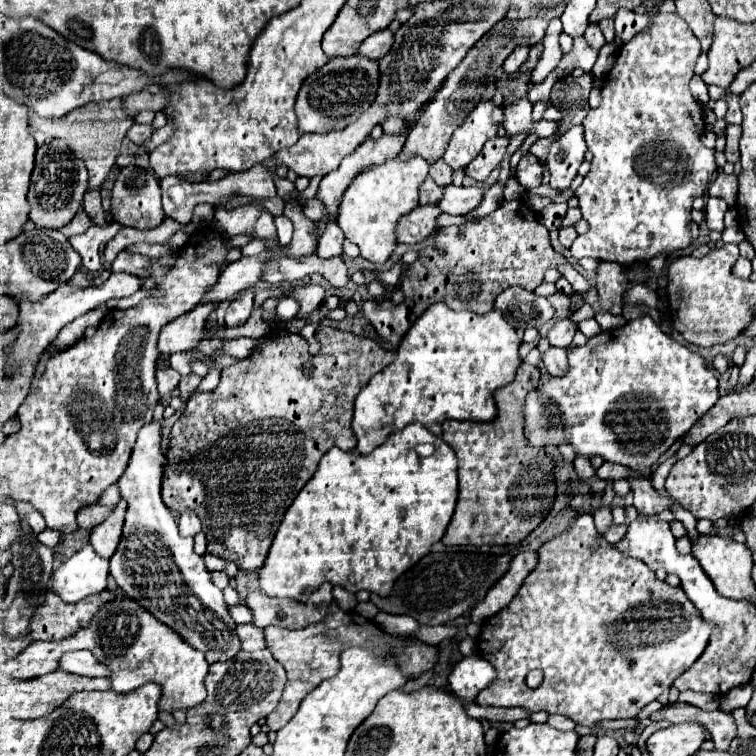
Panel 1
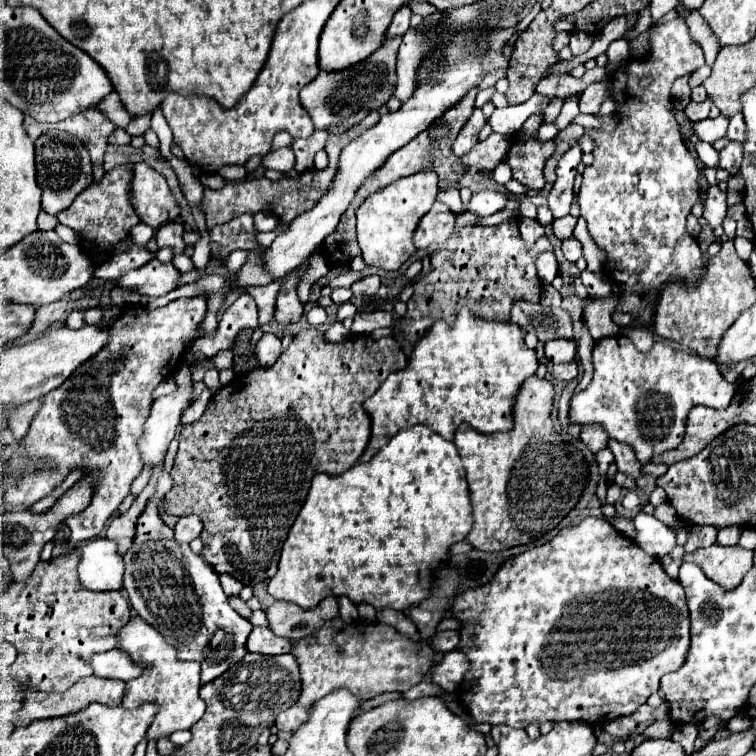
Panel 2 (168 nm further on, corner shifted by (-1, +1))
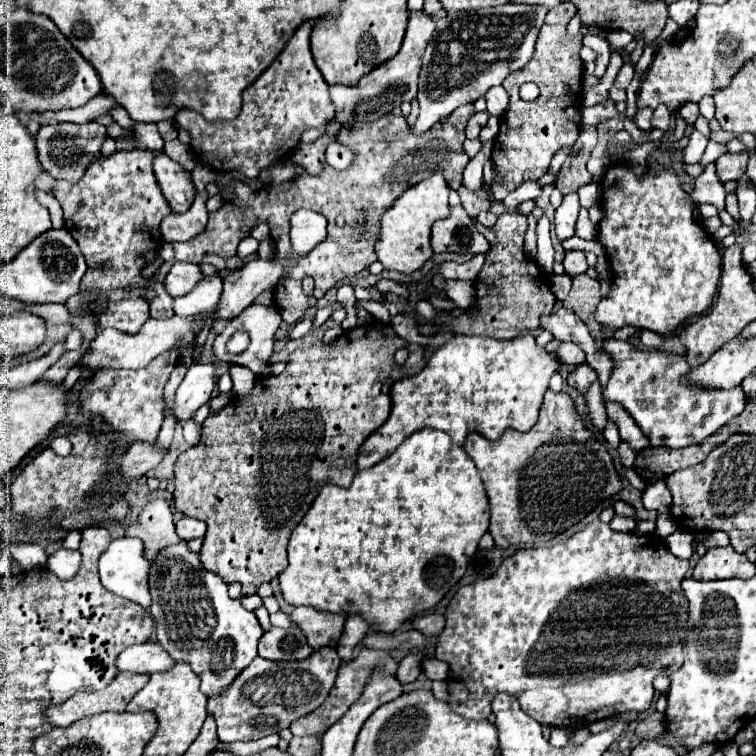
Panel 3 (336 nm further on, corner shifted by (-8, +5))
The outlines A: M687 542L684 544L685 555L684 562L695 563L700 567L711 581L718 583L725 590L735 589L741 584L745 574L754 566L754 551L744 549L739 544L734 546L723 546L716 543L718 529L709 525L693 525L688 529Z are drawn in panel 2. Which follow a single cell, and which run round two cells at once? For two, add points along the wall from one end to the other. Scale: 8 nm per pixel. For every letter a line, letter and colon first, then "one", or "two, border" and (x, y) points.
A: two, border (715, 542), (701, 547), (687, 553)

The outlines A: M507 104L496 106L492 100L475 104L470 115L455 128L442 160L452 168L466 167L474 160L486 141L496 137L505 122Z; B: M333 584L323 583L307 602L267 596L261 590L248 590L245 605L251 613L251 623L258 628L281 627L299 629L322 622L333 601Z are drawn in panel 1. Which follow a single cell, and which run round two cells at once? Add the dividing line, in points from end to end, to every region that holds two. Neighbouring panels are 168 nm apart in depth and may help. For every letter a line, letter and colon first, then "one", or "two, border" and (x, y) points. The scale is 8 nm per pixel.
A: one
B: one

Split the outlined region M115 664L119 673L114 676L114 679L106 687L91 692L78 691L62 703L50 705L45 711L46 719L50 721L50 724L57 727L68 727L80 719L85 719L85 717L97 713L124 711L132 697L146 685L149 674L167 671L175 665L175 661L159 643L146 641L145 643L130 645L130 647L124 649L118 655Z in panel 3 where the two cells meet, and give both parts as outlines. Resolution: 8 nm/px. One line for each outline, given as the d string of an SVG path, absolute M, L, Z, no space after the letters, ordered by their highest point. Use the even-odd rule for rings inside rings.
M146 641L124 649L115 664L118 672L153 674L167 671L175 665L175 661L159 643Z
M119 672L114 676L114 679L111 680L109 685L106 685L106 687L98 691L78 691L74 696L70 696L70 698L65 699L62 703L50 705L45 711L46 719L48 719L53 726L68 727L80 719L85 719L85 717L97 713L105 711L124 711L132 697L146 685L148 678L149 674Z

